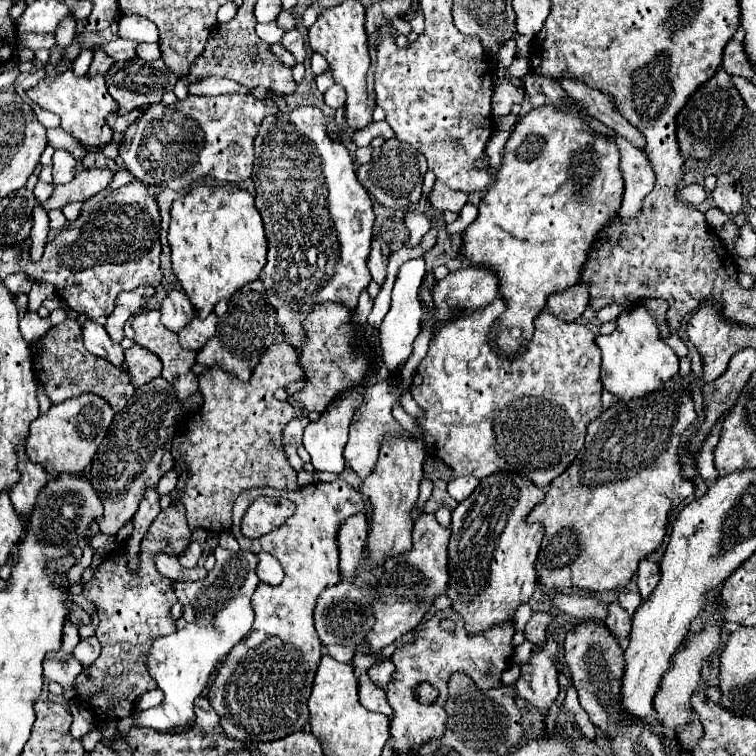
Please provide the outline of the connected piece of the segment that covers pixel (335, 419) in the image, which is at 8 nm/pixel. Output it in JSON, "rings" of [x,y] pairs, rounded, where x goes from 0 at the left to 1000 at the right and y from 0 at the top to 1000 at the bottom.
{"rings":[[[466,512],[463,517],[455,517],[450,522],[450,528],[444,528],[444,533],[437,536],[437,541],[431,546],[423,549],[421,557],[413,557],[407,560],[407,565],[402,567],[402,591],[405,597],[410,599],[413,604],[413,615],[418,623],[437,623],[437,626],[452,626],[455,618],[458,618],[458,610],[455,610],[455,589],[458,589],[458,581],[460,581],[460,562],[466,557],[466,549],[468,544],[476,538],[481,528],[481,512]]]}

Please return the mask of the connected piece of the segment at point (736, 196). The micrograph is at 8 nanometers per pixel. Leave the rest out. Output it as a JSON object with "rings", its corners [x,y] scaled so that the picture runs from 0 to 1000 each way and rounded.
{"rings":[[[947,229],[947,250],[942,253],[942,263],[950,276],[960,284],[974,284],[981,279],[981,245],[974,234],[963,229]]]}

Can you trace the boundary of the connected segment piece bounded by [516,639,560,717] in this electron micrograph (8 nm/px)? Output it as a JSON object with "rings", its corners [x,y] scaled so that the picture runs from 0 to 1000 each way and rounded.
{"rings":[[[722,845],[722,853],[706,866],[698,880],[690,882],[690,893],[683,901],[683,917],[698,925],[720,948],[741,917],[738,888],[733,882],[735,866],[738,853],[730,845]]]}

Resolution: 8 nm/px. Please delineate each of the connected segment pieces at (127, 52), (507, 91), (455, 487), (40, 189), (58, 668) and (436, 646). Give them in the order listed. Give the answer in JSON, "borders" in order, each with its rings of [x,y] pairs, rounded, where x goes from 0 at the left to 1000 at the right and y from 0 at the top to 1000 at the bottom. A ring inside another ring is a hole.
{"borders":[[[[151,52],[151,54],[143,54],[143,57],[135,57],[135,60],[124,60],[132,62],[143,75],[148,75],[151,81],[167,81],[167,78],[175,78],[180,75],[180,54],[172,54],[172,52]]],[[[664,107],[661,112],[653,115],[653,126],[651,126],[651,152],[653,155],[667,155],[677,147],[680,136],[690,136],[693,131],[698,131],[698,126],[693,126],[685,115],[680,115],[672,107]]],[[[606,631],[593,639],[593,652],[598,660],[603,660],[608,665],[632,644],[632,639],[635,636],[630,631]]],[[[50,239],[50,245],[48,245],[48,250],[45,250],[45,261],[50,263],[50,269],[58,269],[58,266],[63,266],[63,261],[69,258],[69,245],[66,242],[58,242],[58,239]]],[[[98,869],[90,872],[58,872],[58,896],[66,901],[74,901],[85,909],[85,925],[98,919],[98,898],[108,888],[108,877]]],[[[585,806],[577,808],[577,813],[561,827],[558,835],[550,837],[550,851],[534,853],[521,861],[519,877],[524,880],[524,890],[516,901],[516,909],[511,911],[513,930],[521,938],[521,951],[516,954],[516,972],[519,972],[519,993],[524,999],[529,996],[550,996],[561,983],[579,978],[590,967],[590,925],[593,925],[593,901],[595,893],[608,888],[619,893],[635,911],[653,911],[661,903],[664,888],[675,880],[677,874],[677,843],[680,843],[680,829],[677,824],[669,827],[656,827],[651,835],[635,837],[635,840],[619,840],[614,832],[611,819],[603,821],[603,832],[598,837],[590,837],[582,829],[582,819],[598,819],[601,808],[598,806]],[[556,901],[569,901],[574,909],[579,909],[582,922],[571,933],[556,933],[548,922],[548,909]]]]}

